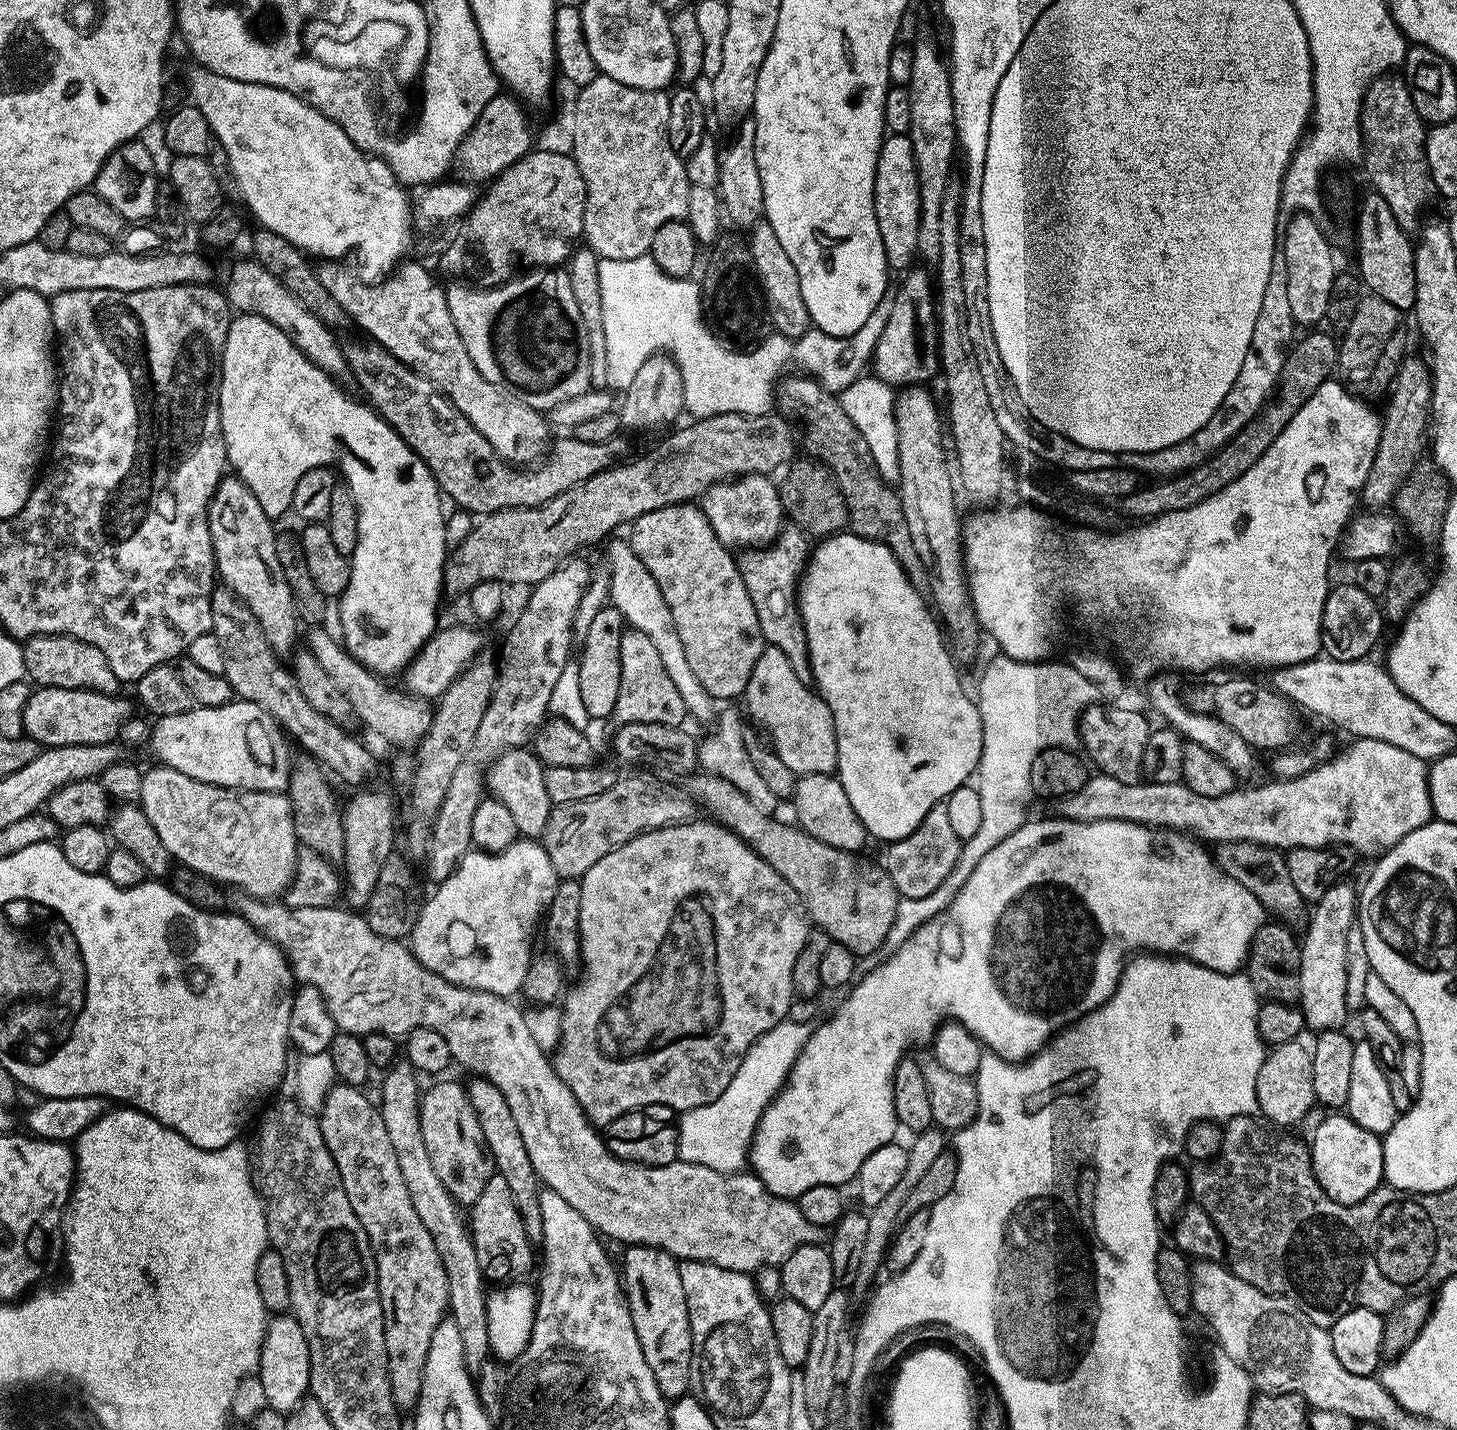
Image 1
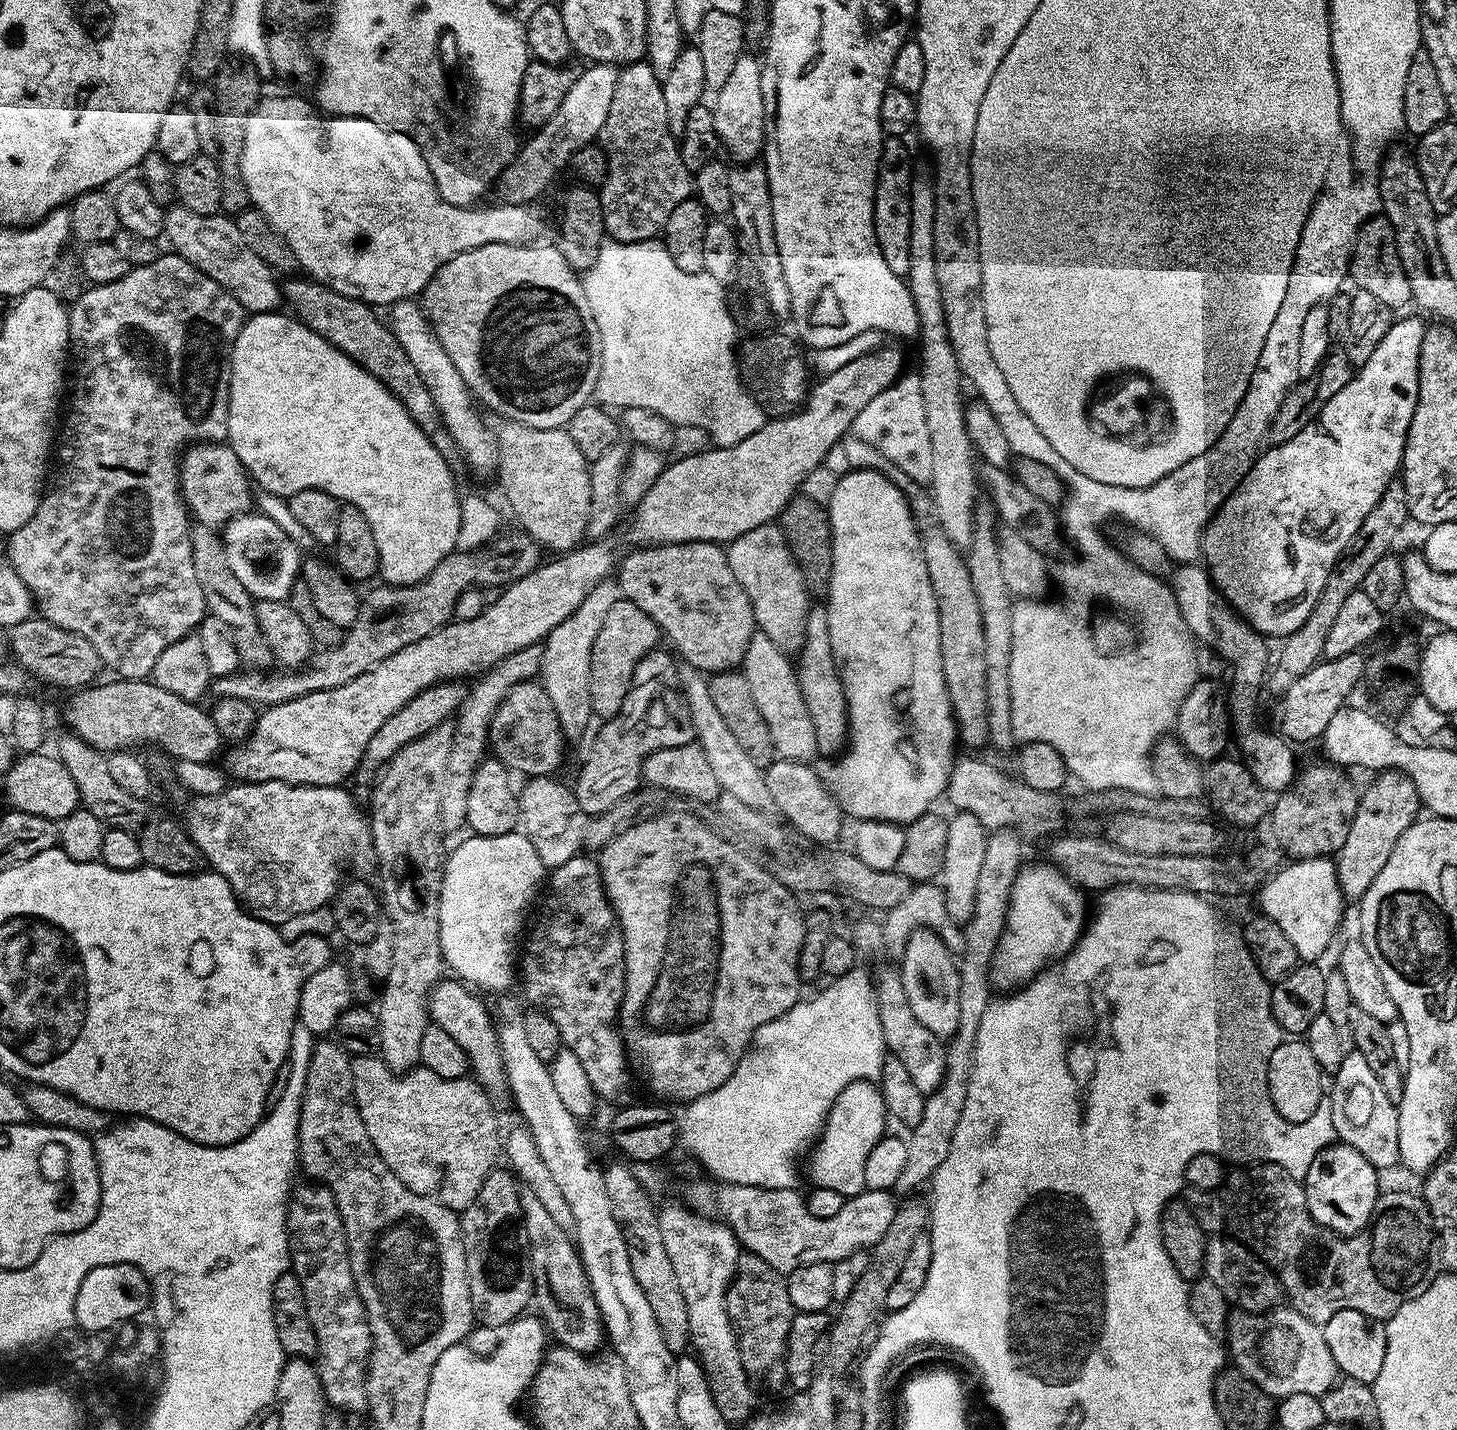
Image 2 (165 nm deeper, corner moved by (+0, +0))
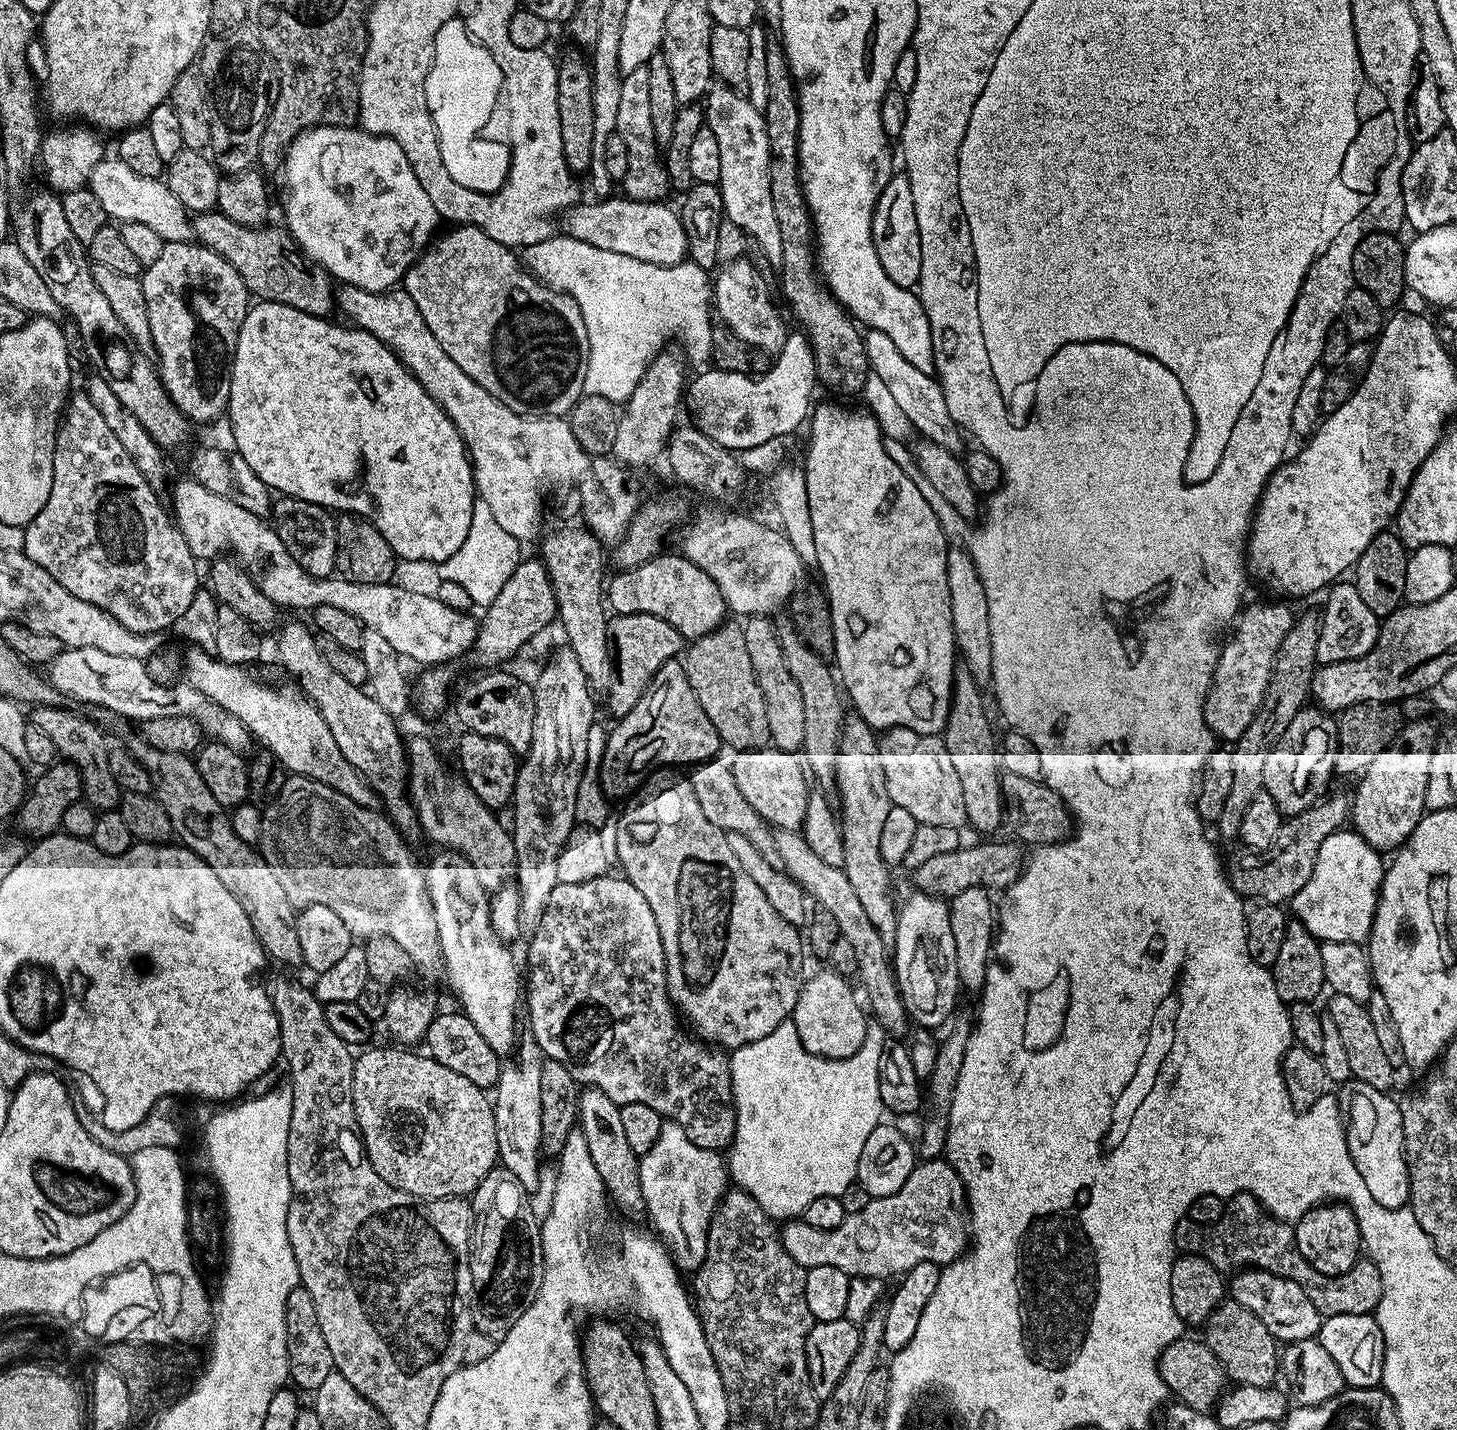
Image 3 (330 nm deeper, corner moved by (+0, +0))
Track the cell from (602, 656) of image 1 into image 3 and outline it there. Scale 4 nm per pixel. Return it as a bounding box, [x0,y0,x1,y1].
[606,614,686,718]

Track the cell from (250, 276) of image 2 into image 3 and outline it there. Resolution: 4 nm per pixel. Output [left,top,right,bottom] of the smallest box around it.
[90,158,193,242]

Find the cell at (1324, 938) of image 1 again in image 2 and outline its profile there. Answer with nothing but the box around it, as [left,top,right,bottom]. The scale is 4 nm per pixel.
[1334,770,1422,902]

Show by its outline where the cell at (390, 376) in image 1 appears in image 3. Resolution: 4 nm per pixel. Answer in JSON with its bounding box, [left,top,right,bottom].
[192,210,334,317]

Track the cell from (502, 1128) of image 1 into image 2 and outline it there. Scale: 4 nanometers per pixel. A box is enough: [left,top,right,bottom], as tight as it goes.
[520,1187,606,1354]

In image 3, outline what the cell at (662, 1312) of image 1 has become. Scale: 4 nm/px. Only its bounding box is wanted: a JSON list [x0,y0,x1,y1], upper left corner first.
[578,1087,645,1216]

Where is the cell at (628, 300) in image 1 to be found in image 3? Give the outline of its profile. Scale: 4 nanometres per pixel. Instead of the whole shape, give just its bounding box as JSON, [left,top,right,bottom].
[522,234,714,405]

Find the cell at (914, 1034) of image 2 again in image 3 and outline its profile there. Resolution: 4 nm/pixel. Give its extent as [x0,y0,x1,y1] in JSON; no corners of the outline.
[774,831,910,1037]

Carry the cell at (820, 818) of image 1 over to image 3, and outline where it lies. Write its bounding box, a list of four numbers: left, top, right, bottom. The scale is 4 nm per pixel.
[731,746,810,832]

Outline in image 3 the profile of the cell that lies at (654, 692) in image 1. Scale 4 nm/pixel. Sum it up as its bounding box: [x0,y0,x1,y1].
[600,659,722,798]

